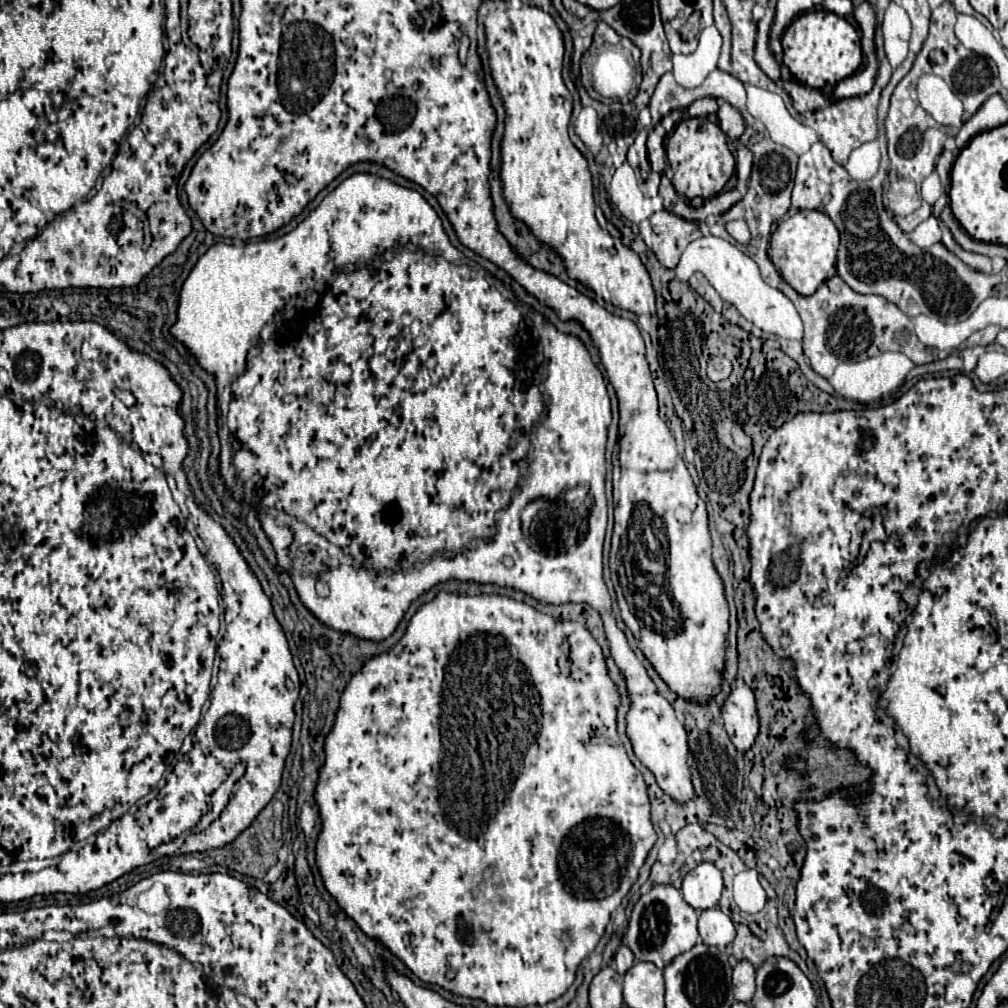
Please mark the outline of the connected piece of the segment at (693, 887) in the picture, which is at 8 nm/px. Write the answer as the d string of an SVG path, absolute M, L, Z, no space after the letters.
M705 862L693 868L685 878L683 878L683 888L681 894L685 902L695 908L695 910L709 910L715 908L723 890L723 878L721 872Z

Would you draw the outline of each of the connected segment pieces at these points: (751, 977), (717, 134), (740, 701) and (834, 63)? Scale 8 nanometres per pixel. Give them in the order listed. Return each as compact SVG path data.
M737 962L733 968L735 1000L749 1004L755 994L755 968L749 962Z
M689 118L677 124L667 144L667 156L673 170L673 186L677 194L689 200L693 198L707 200L719 194L733 176L735 168L735 158L729 150L727 136L723 136L721 128L709 118Z
M741 680L735 682L735 688L723 706L723 720L733 746L745 754L759 734L759 716L751 688Z
M813 10L799 16L785 32L783 40L783 62L791 70L791 74L805 86L823 90L825 86L835 86L843 78L849 78L855 74L861 66L863 52L861 52L861 40L857 30L841 16Z

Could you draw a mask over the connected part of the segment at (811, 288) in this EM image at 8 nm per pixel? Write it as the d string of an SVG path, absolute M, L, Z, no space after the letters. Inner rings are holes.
M801 210L795 212L793 216L789 216L787 220L779 222L777 232L771 236L771 262L775 264L775 268L779 270L779 274L783 276L783 280L801 296L811 296L817 292L817 288L829 280L835 274L835 258L837 258L837 250L839 250L839 232L835 228L835 224L831 222L831 218L819 210Z

